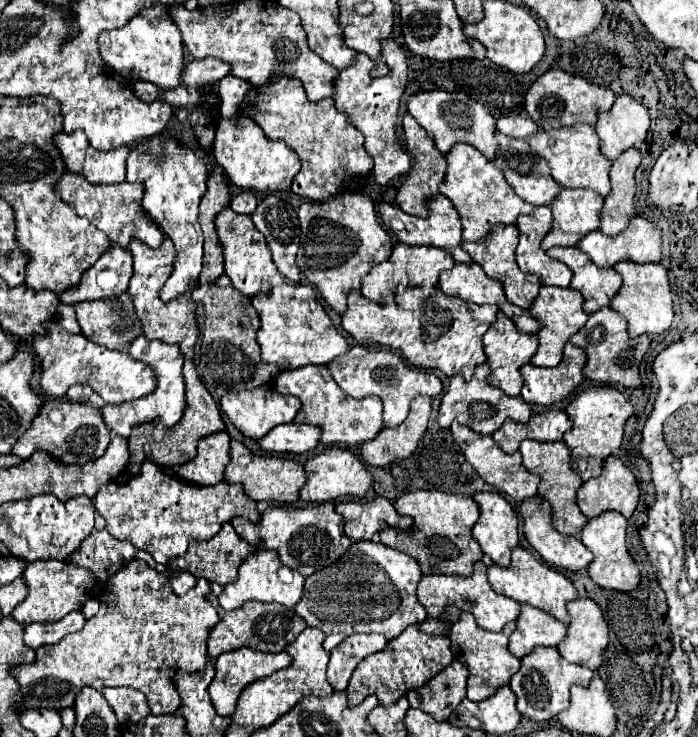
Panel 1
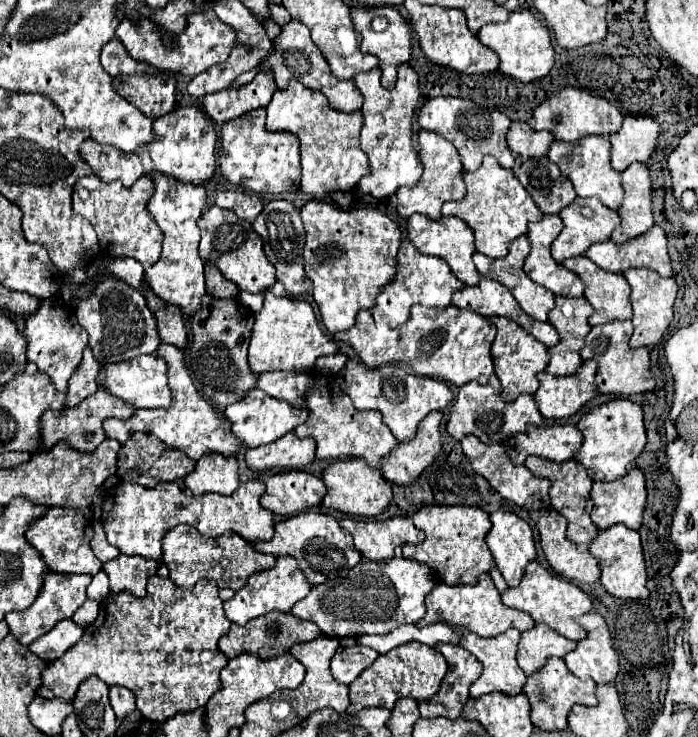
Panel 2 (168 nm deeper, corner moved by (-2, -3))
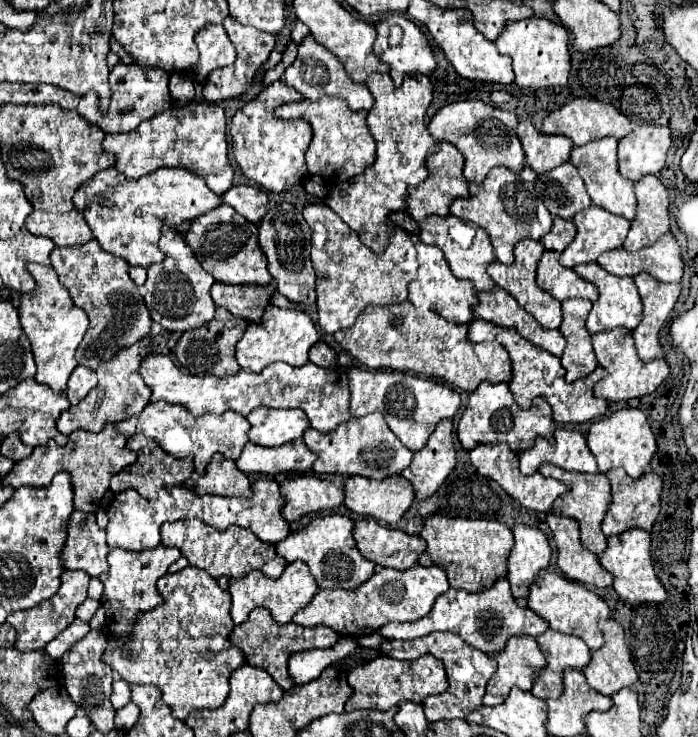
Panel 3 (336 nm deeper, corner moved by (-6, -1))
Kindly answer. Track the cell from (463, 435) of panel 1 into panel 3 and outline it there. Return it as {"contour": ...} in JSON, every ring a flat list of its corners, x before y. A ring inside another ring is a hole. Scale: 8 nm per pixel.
{"contour":[[496,443,496,445,476,445,470,451,470,461,476,467,476,471,484,477,494,479,514,501,518,501,520,505,524,505,526,509,534,509,534,511,542,511,548,513,554,499,566,491,566,485,562,481,544,477,540,473,534,475,522,475,522,471,518,469,518,455,504,443]]}

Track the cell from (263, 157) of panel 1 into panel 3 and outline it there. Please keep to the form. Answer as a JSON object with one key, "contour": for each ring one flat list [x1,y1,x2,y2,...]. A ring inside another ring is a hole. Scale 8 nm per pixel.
{"contour":[[274,81,254,99,250,99,244,107,240,107,238,113,232,117,230,135,232,135,232,153,236,163,240,165,242,173,248,179,256,181,260,187,272,193,288,191,290,187,304,183,308,177,304,165,304,149,312,139,310,125,300,119,282,121,274,117,274,109,278,105,296,99,302,99,302,95,296,93,292,87,284,85,284,81]]}

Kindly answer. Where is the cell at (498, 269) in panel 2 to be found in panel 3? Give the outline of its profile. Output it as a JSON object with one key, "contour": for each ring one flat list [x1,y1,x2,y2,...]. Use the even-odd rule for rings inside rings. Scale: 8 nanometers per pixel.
{"contour":[[518,241,516,249,514,249,514,263,512,265,504,265,504,263,490,263,488,265,488,275,496,281,496,285,500,285,502,289,506,289,542,327,546,329,558,329,562,323,562,311,560,311,560,301,556,301,556,297,548,295,544,289,540,289,536,285,536,265,540,261,544,247,540,245,540,241]]}

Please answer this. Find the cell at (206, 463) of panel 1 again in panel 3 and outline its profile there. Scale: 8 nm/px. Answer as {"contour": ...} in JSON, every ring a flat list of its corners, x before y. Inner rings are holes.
{"contour":[[224,455,212,457,206,473,196,479,194,491,198,495,222,495,222,497,250,497,250,481,236,467,236,461]]}

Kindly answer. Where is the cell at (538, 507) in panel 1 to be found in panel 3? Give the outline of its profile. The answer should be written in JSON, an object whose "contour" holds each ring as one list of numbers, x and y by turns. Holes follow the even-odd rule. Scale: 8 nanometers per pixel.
{"contour":[[548,513,546,523,552,529,554,543,558,549,556,563,562,569,562,573,568,575,568,579,596,587,612,585,612,575,606,569,602,569,598,557,580,545,576,519]]}

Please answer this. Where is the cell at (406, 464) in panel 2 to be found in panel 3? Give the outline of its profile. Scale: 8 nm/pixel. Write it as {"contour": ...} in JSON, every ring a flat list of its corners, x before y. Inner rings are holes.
{"contour":[[442,419,428,443,414,453,412,463,400,473,412,483,416,499,428,499,446,481,456,465,456,453,452,445,452,421]]}

